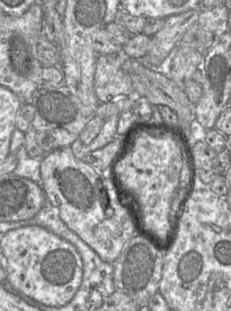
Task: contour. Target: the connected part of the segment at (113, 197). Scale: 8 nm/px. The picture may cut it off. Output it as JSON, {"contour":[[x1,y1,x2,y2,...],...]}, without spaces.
{"contour":[[65,147,48,153,41,159,40,174,46,200,59,211,62,221,87,243,100,258,113,263,126,244,135,236,127,211,123,208,111,181,112,171,100,172,89,164,79,160,71,147]]}

